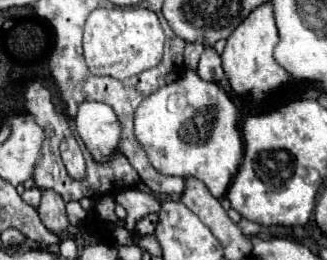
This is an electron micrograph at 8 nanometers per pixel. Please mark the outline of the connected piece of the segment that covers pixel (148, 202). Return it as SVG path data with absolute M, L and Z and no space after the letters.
M129 188L129 190L123 190L115 196L115 200L127 210L127 228L133 230L135 228L135 222L141 220L143 216L151 214L151 212L157 212L161 206L157 202L157 198L151 194L151 192L145 192L145 190L139 190L139 188Z

